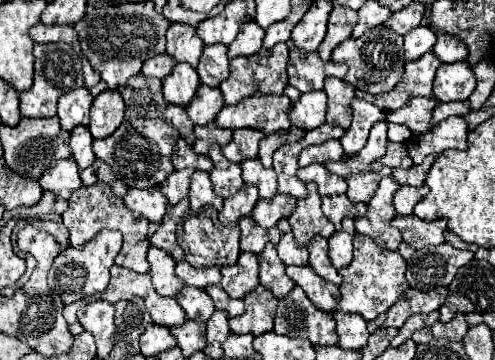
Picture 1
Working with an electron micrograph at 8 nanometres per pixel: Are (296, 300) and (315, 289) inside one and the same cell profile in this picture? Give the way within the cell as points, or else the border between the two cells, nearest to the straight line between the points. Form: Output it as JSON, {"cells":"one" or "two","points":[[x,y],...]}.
{"cells":"two","points":[[295,285],[302,288],[316,308],[327,313],[333,313]]}

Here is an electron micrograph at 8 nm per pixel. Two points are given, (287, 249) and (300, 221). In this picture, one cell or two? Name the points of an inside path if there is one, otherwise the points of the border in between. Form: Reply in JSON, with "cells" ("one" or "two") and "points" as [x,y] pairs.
{"cells":"two","points":[[288,219],[288,222],[290,223],[292,229],[292,234],[294,235],[296,242],[298,244],[306,246]]}

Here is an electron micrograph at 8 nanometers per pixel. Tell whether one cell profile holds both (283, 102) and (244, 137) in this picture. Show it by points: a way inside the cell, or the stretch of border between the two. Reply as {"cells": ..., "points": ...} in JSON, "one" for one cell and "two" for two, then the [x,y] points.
{"cells":"two","points":[[233,131],[237,130],[238,128],[255,128],[256,130],[262,130],[262,132],[265,132],[267,135]]}

